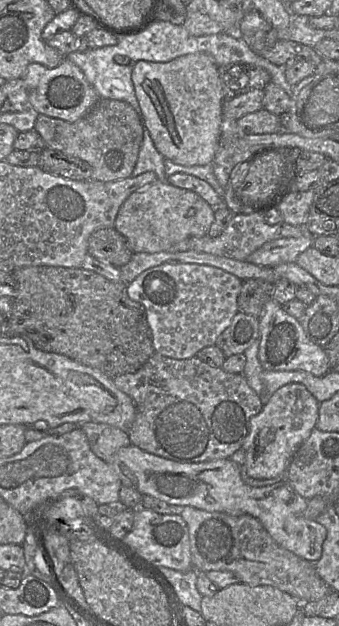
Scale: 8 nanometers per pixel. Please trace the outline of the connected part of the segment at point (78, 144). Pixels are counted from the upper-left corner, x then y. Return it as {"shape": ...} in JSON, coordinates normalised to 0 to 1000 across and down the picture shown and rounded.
{"shape":[[[292,158],[221,195],[115,182],[100,206],[124,220],[130,236],[177,241],[260,260],[271,268],[271,286],[292,289],[386,283],[425,219],[398,174],[369,161],[336,158]]]}

